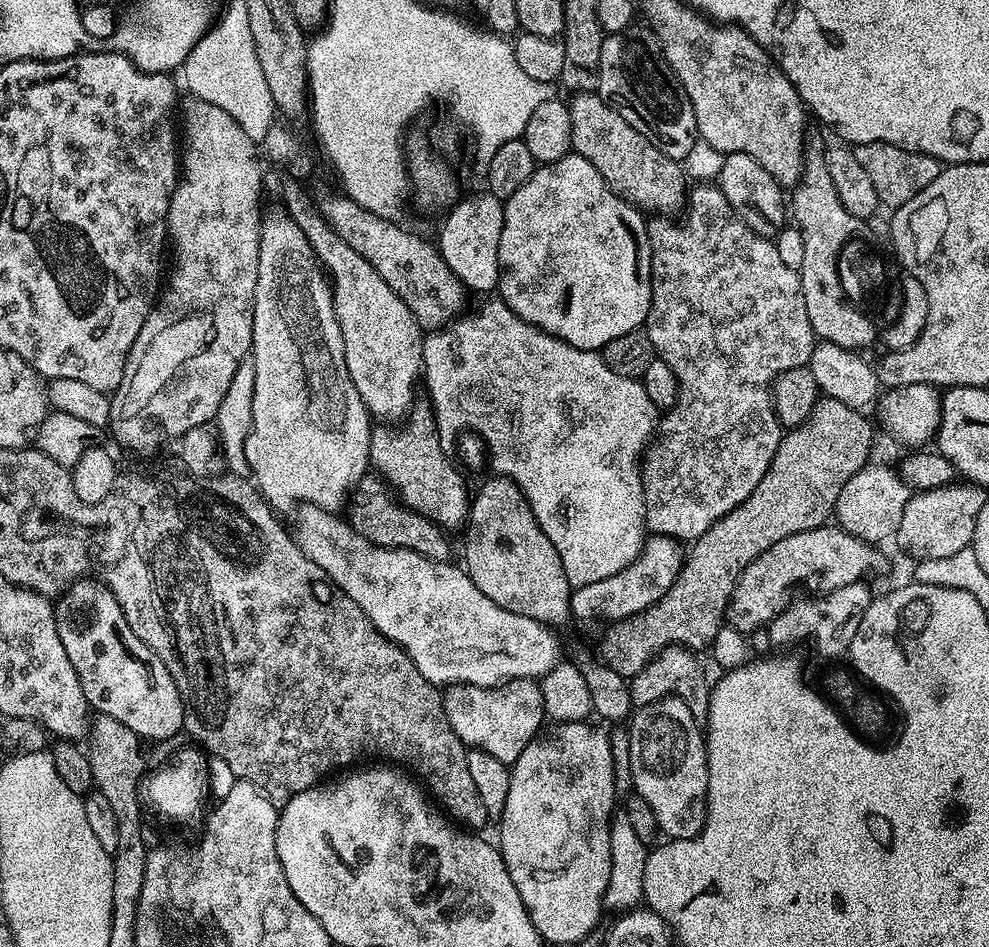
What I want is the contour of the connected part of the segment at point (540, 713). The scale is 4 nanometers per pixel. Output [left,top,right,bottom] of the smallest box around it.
[442,678,546,766]

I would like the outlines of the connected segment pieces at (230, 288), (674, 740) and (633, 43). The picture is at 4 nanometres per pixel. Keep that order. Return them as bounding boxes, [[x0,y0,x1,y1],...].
[[109,98,264,452],[626,696,708,840],[598,26,697,161]]

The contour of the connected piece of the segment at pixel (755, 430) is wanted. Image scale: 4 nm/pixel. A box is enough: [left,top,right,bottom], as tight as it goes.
[640,182,814,534]

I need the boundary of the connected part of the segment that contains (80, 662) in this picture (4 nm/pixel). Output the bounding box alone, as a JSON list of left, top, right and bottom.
[54,578,186,742]

